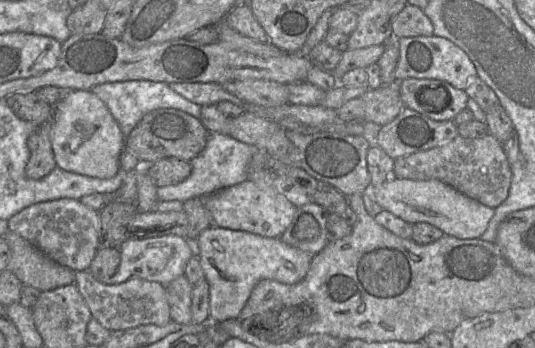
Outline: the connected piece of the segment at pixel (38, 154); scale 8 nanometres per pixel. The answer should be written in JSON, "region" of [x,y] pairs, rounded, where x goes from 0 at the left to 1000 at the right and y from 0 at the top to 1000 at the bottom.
{"region":[[[93,348],[71,365],[73,417],[58,437],[47,480],[56,514],[77,514],[90,503],[107,474],[93,402]]]}

